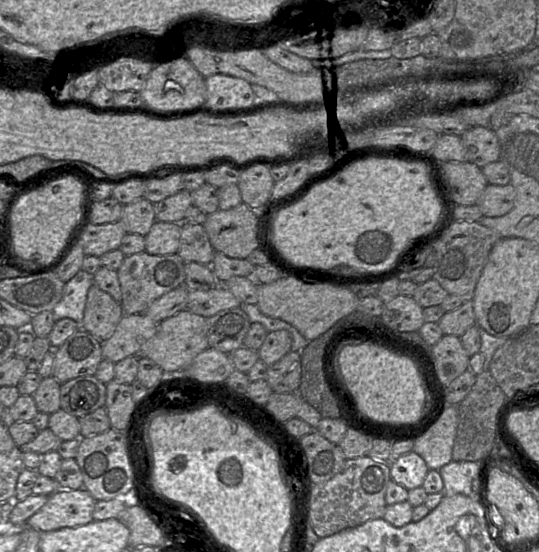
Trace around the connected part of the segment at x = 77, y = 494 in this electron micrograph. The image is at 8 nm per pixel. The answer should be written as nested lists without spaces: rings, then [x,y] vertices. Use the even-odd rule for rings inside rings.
[[[84,488],[57,489],[26,521],[26,526],[39,532],[47,532],[88,524],[94,520],[96,502]]]

